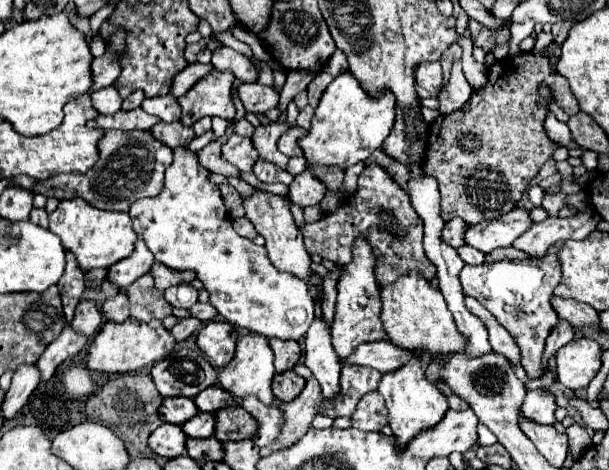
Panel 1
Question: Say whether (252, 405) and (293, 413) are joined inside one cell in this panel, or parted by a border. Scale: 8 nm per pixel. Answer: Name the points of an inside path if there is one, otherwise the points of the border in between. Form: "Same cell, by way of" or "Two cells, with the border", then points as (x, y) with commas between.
Two cells, with the border (259, 447), (271, 445), (274, 438), (280, 433), (283, 426), (283, 411), (281, 411), (280, 406), (283, 403)

